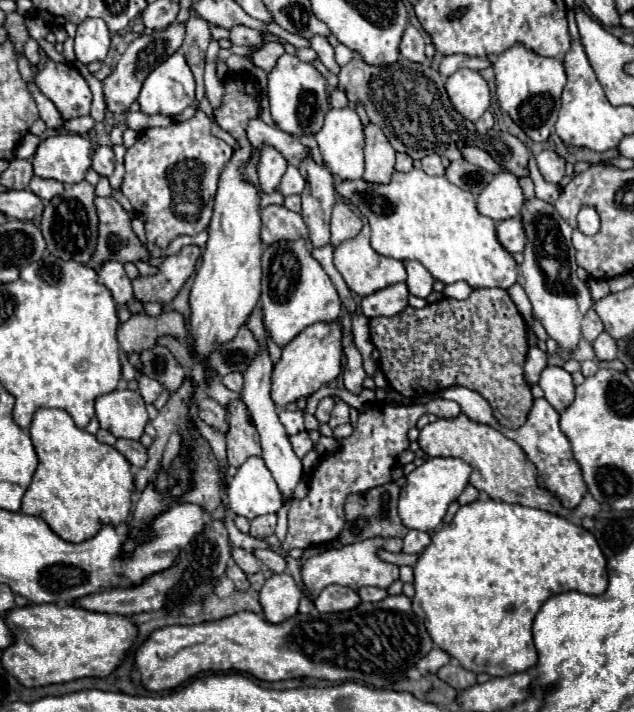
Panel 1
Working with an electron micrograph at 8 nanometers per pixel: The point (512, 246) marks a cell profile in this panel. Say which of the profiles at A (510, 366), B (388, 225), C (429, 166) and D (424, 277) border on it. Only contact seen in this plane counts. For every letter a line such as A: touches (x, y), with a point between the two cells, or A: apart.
A: apart
B: touches (501, 242)
C: apart
D: apart

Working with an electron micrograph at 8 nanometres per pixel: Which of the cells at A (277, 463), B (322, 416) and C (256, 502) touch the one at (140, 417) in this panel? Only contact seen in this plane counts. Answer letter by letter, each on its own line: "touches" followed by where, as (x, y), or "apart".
A: apart
B: apart
C: apart

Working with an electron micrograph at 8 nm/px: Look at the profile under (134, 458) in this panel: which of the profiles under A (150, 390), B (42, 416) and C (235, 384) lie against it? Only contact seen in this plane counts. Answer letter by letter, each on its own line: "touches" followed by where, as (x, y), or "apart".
A: apart
B: touches (123, 457)
C: apart

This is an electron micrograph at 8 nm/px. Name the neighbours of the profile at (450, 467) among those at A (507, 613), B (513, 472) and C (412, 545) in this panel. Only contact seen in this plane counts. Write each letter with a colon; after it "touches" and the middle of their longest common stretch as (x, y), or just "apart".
A: touches (436, 528)
B: touches (459, 459)
C: touches (420, 530)

